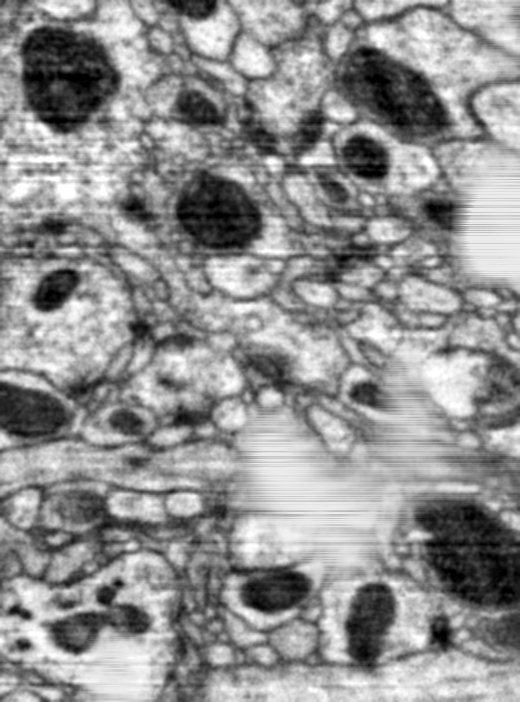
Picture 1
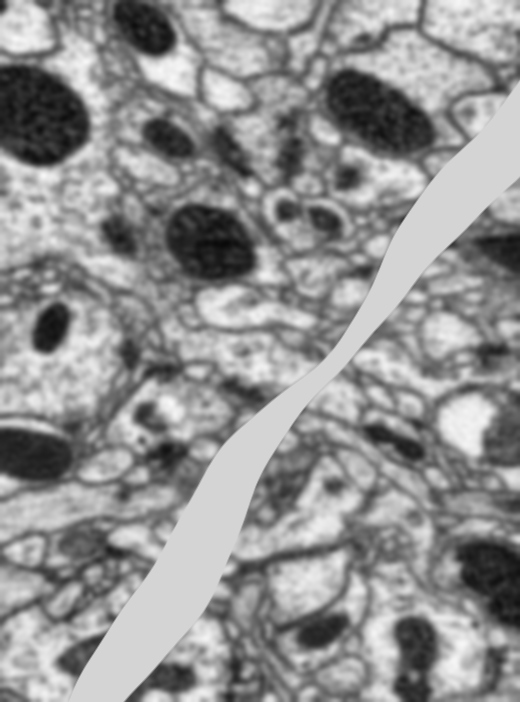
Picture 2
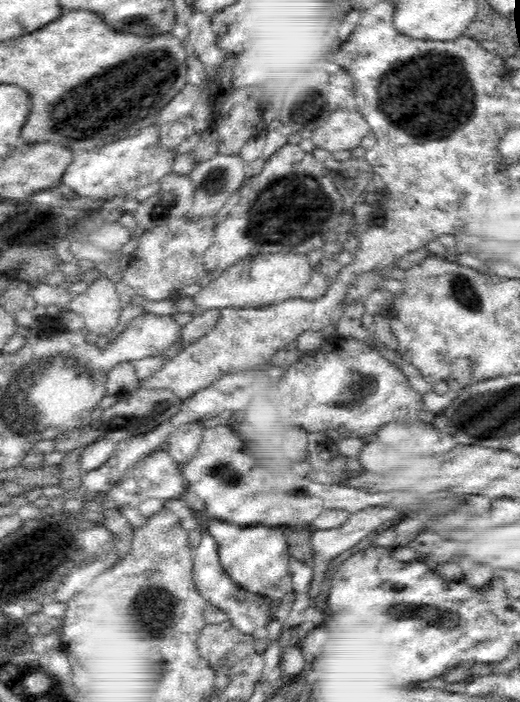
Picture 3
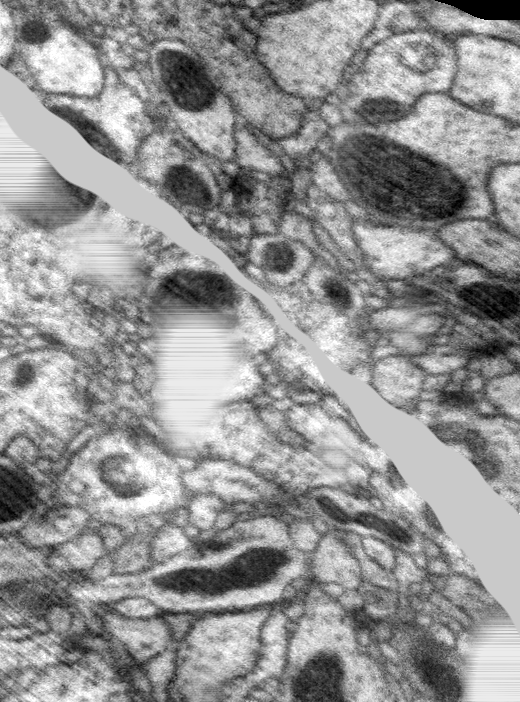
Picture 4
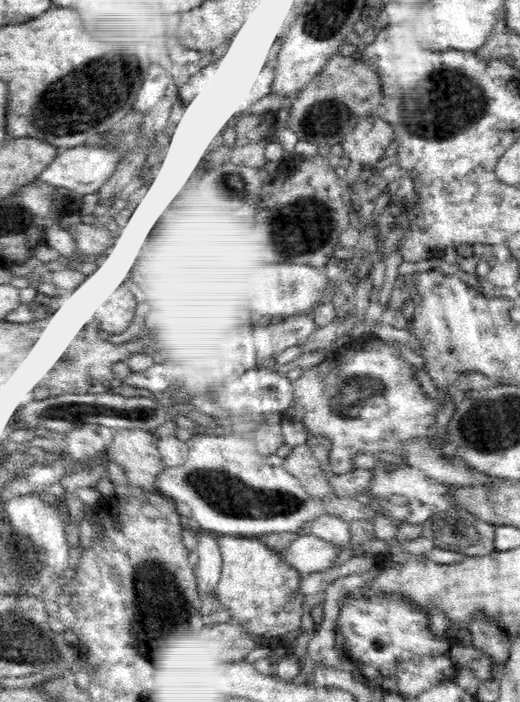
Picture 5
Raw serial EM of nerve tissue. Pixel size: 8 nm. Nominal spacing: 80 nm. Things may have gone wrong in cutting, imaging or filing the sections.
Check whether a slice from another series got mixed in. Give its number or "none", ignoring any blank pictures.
none

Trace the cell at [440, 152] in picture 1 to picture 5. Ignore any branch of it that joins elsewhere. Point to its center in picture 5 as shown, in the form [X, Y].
[18, 162]

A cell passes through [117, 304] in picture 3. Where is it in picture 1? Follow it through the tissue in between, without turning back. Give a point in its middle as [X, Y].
[418, 294]

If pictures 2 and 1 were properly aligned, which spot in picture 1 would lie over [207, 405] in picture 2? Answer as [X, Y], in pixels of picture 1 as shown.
[227, 377]

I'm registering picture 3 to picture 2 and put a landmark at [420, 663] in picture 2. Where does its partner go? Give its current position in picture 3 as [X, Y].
[143, 634]

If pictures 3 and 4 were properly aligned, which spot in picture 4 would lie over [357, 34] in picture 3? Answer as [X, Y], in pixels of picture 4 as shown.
[133, 101]

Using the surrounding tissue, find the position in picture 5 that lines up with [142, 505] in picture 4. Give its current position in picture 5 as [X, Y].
[324, 423]

